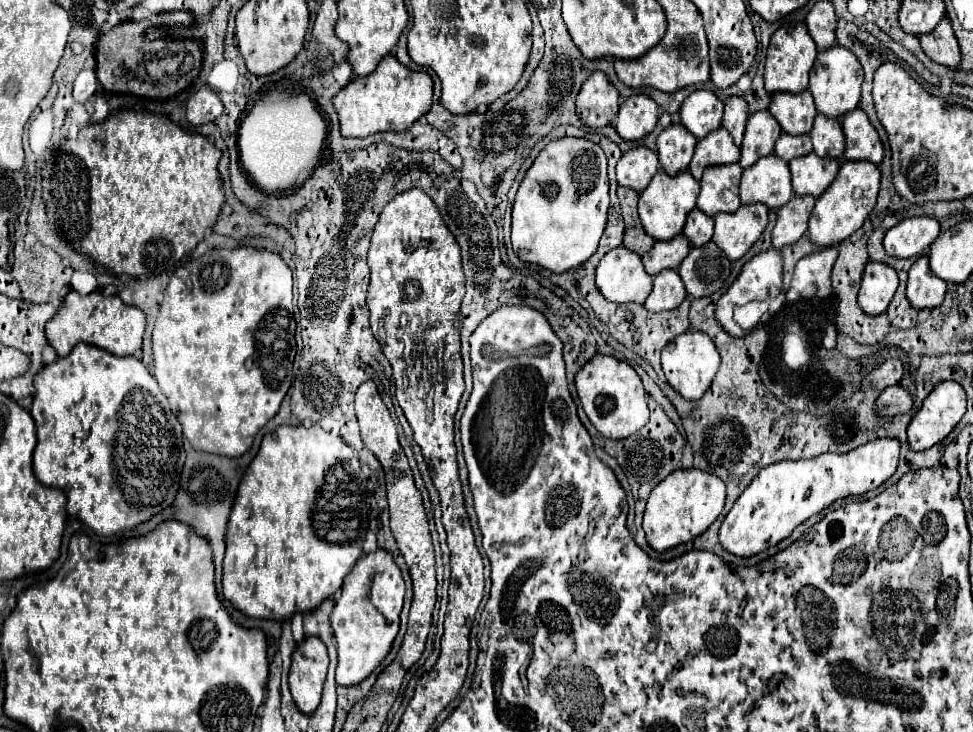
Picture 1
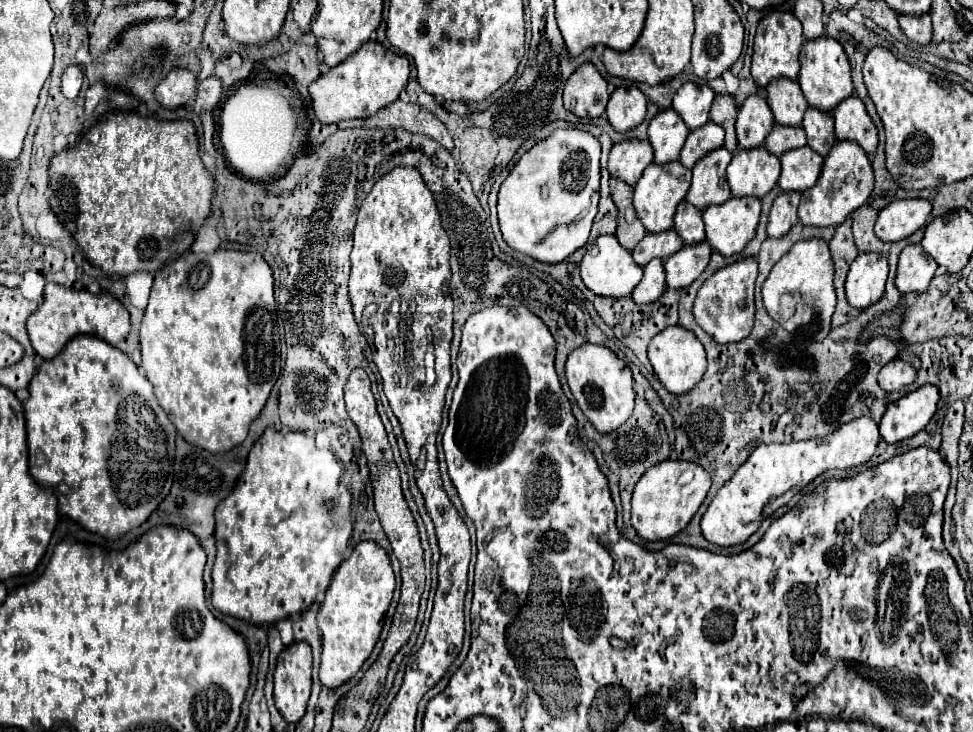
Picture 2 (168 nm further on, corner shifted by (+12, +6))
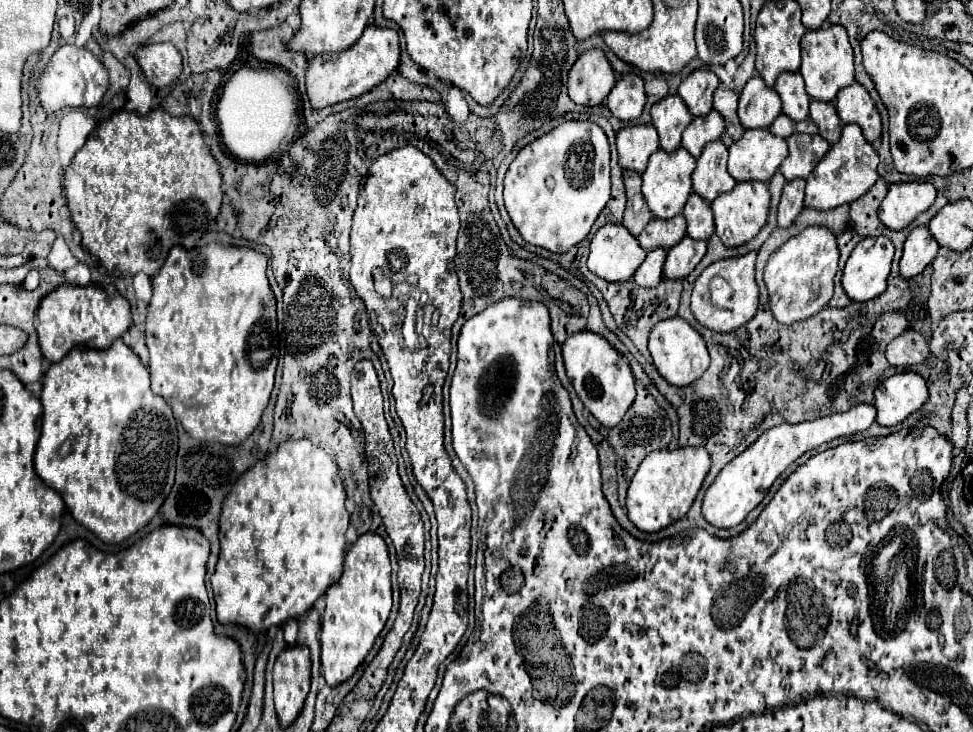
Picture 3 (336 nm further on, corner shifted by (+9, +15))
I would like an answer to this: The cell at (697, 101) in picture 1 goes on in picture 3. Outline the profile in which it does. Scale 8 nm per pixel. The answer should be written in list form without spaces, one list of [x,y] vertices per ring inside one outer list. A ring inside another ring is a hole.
[[[693,70],[681,84],[679,96],[685,100],[693,116],[705,116],[711,112],[713,92],[719,86],[719,78],[711,70]]]

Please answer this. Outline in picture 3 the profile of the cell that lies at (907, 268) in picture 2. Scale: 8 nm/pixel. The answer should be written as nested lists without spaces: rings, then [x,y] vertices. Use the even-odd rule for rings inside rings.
[[[927,226],[913,228],[905,240],[903,258],[901,258],[901,276],[913,278],[925,270],[927,264],[933,262],[935,252],[939,250],[937,240],[931,236]]]

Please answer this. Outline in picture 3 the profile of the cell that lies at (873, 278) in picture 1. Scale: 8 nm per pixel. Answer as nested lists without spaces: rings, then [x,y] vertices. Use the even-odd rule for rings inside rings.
[[[869,236],[855,246],[841,276],[843,290],[853,302],[867,302],[885,292],[893,252],[893,242],[885,236]]]

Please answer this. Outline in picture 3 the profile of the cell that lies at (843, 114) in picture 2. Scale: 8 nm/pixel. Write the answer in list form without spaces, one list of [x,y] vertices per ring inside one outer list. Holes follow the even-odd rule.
[[[851,84],[851,88],[843,88],[835,102],[837,114],[843,124],[855,122],[861,126],[867,142],[875,142],[881,138],[881,116],[869,96],[869,92],[859,84]]]

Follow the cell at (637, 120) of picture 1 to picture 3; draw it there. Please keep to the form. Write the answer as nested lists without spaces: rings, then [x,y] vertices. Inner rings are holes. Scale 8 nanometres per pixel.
[[[623,74],[623,78],[613,86],[613,92],[607,96],[607,108],[615,118],[631,122],[641,116],[643,106],[645,106],[645,88],[641,76]]]

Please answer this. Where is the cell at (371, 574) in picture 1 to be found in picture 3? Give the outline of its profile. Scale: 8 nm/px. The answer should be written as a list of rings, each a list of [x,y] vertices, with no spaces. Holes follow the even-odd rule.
[[[367,532],[357,538],[357,542],[345,554],[345,570],[341,580],[327,590],[325,598],[327,598],[327,606],[321,618],[321,638],[319,638],[321,640],[321,670],[325,676],[325,682],[329,686],[335,686],[335,684],[343,684],[355,674],[359,664],[365,660],[365,656],[373,648],[375,638],[383,630],[391,612],[391,562],[389,562],[389,550],[379,534]]]

